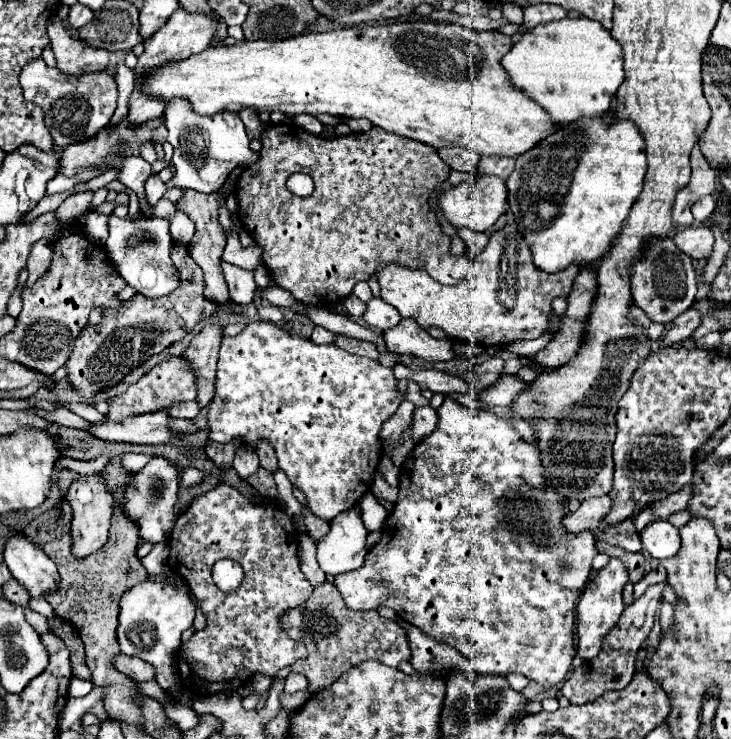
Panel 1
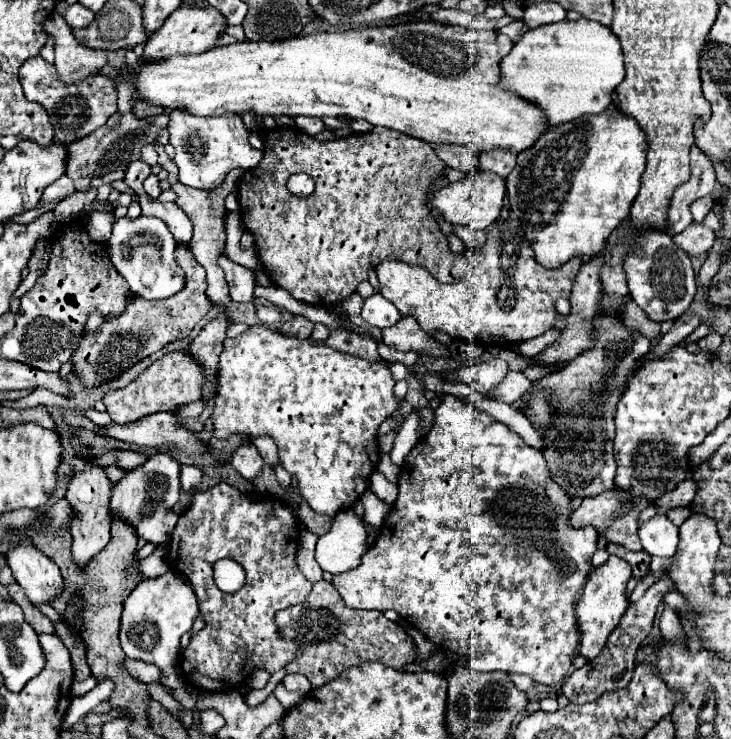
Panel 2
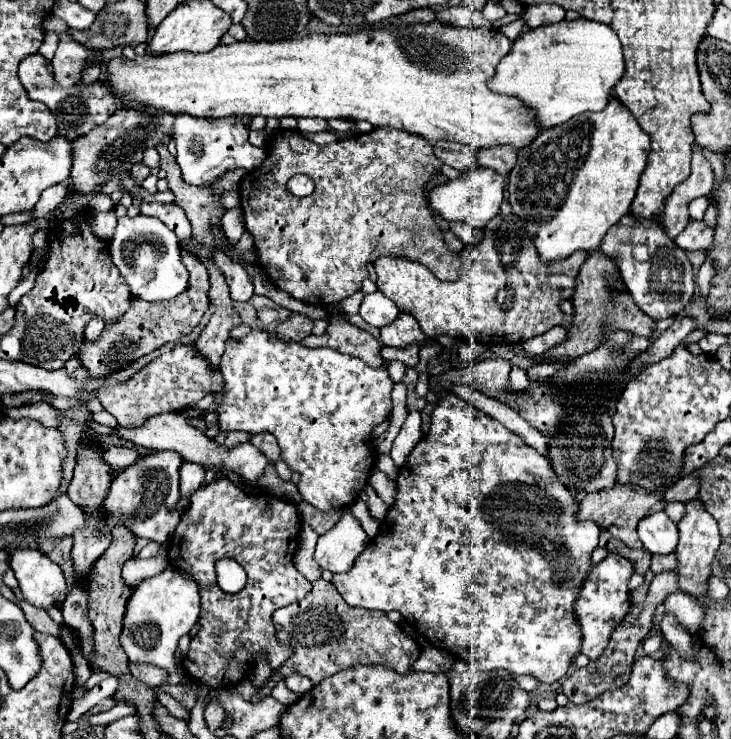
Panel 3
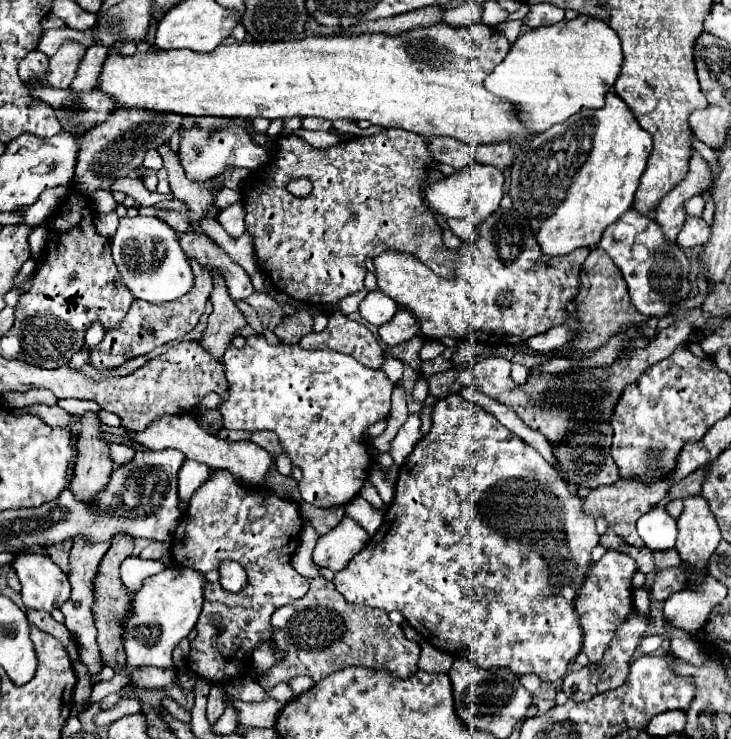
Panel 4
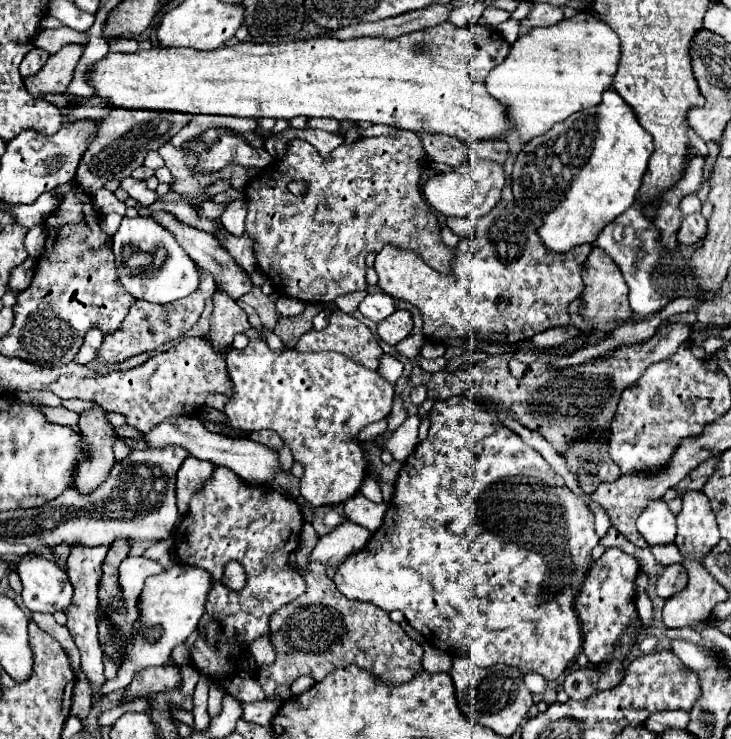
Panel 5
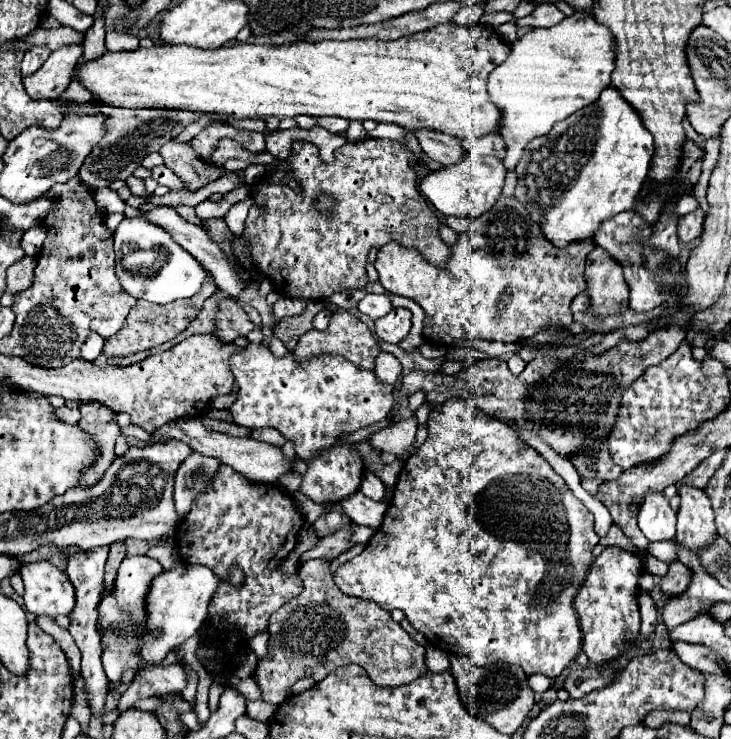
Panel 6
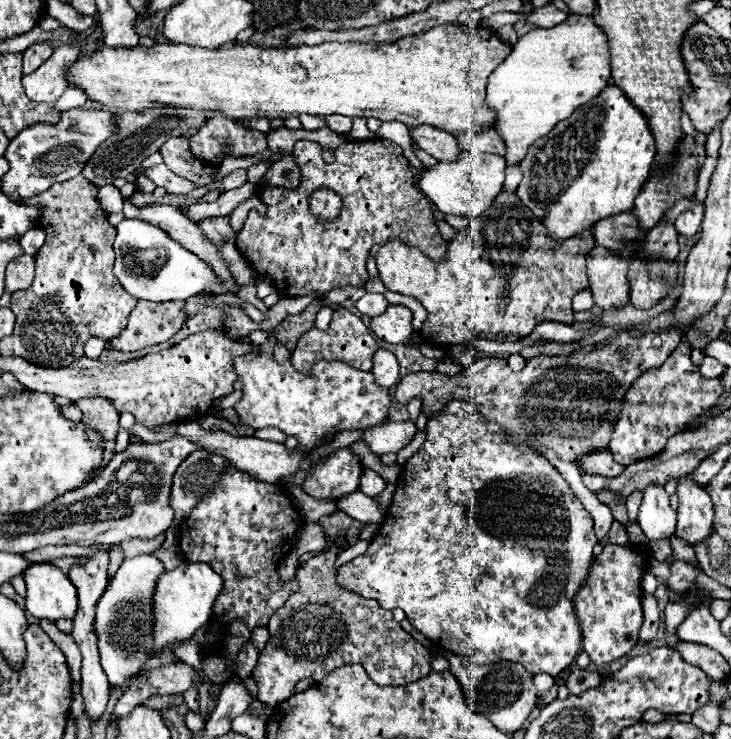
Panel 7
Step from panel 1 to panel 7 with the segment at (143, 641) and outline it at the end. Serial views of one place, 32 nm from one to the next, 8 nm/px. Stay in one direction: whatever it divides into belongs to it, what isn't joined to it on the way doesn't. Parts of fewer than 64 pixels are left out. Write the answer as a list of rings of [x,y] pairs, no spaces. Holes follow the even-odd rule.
[[[184,562],[182,566],[164,572],[156,584],[154,594],[154,652],[162,652],[170,642],[184,640],[194,634],[200,626],[212,620],[214,604],[224,590],[224,580],[208,564]]]

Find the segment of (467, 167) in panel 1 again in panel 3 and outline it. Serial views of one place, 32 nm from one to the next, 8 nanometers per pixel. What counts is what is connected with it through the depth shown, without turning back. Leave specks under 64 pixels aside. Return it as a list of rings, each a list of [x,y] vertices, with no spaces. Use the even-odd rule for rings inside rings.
[[[438,140],[438,142],[432,142],[432,148],[438,160],[442,160],[444,164],[460,172],[476,166],[476,152],[466,144],[456,144],[452,140]]]

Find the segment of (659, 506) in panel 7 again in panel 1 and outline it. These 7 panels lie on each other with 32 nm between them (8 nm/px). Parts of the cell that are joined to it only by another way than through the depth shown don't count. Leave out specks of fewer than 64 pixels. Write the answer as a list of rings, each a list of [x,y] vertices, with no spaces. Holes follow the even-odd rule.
[[[668,520],[648,522],[640,530],[642,546],[654,558],[672,558],[680,550],[680,534]]]

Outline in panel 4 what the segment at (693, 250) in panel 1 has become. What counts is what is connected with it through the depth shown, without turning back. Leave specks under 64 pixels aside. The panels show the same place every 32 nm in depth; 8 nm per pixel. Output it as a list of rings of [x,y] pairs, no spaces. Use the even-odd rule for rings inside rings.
[[[688,216],[676,242],[678,242],[678,246],[694,248],[694,246],[706,244],[708,236],[710,236],[710,226],[700,216]]]

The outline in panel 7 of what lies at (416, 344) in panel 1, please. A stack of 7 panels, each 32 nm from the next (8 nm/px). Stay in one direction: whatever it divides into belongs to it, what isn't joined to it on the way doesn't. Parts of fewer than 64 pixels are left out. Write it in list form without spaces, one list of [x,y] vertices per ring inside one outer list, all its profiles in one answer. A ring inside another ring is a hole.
[[[390,304],[384,314],[370,320],[370,328],[380,340],[390,344],[410,344],[412,342],[412,312],[406,306]]]

